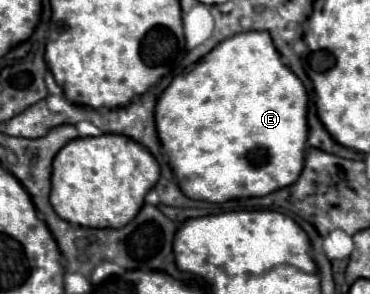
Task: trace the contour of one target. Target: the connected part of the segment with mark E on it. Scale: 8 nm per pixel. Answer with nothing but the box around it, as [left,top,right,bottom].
[156,32,308,202]

